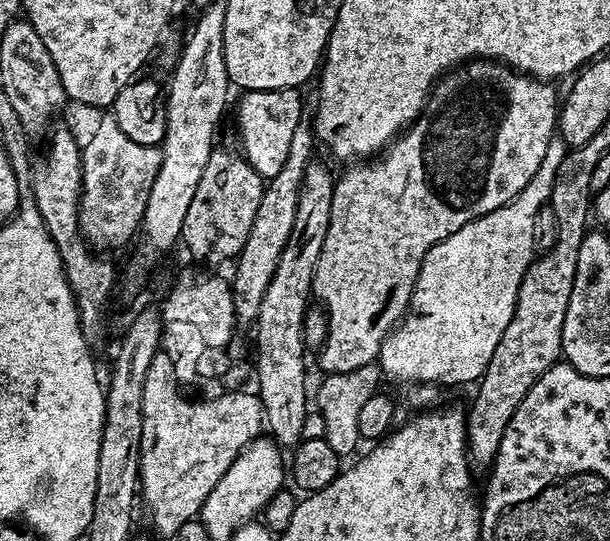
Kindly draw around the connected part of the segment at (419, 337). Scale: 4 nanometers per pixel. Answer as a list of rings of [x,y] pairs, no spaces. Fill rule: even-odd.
[[[553,139],[547,146],[547,154],[543,154],[543,162],[539,162],[539,170],[535,170],[535,178],[531,178],[531,182],[527,182],[527,186],[523,186],[523,190],[514,200],[499,206],[499,210],[491,210],[491,214],[483,214],[479,218],[467,222],[467,226],[459,226],[459,230],[455,230],[455,234],[443,238],[443,242],[439,242],[435,246],[431,246],[431,250],[427,250],[427,254],[419,266],[419,278],[415,282],[415,290],[409,299],[409,309],[406,310],[405,315],[401,317],[400,324],[390,332],[381,347],[379,367],[386,377],[390,376],[393,380],[405,380],[404,382],[409,384],[423,383],[438,386],[469,383],[472,385],[474,382],[480,381],[481,375],[487,370],[487,362],[491,362],[491,354],[495,354],[495,346],[499,346],[499,338],[503,338],[503,330],[507,330],[507,322],[511,322],[511,314],[515,314],[515,302],[519,298],[519,286],[523,282],[523,274],[527,274],[527,270],[535,259],[535,249],[537,248],[535,218],[539,214],[539,210],[549,203],[551,186],[555,186],[555,170],[559,170],[559,162],[563,162],[566,151],[567,145],[564,140]]]

